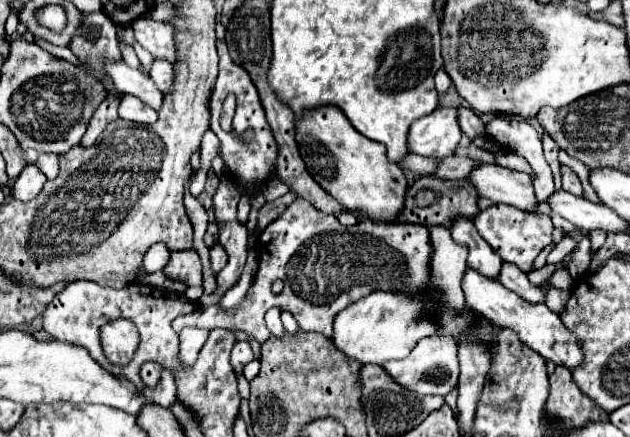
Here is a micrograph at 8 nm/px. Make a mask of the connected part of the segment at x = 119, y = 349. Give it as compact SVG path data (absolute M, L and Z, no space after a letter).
M119 318L119 320L107 322L101 328L101 340L115 340L115 354L111 362L117 366L125 366L135 356L135 350L139 344L139 330L131 320Z

